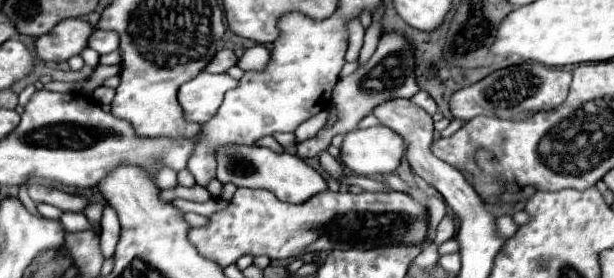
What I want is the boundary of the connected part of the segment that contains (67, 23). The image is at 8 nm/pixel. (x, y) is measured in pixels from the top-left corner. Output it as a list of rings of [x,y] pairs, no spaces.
[[[64,19],[36,41],[36,55],[42,61],[68,61],[88,47],[92,31],[86,19]]]

